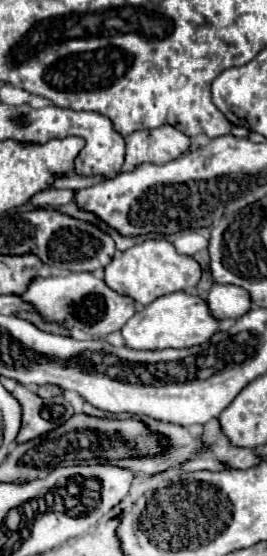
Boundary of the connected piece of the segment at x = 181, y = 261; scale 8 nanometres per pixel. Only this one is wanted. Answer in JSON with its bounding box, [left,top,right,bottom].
[105,240,201,304]

